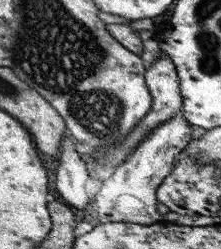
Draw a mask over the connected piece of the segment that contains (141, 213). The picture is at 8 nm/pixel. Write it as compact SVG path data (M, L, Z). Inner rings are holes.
M182 111L174 113L170 119L154 127L125 162L118 165L114 173L102 181L90 201L94 216L100 217L104 223L108 221L150 225L158 221L161 215L156 210L159 203L156 200L156 189L164 177L171 173L178 154L191 142L191 127L182 117Z

